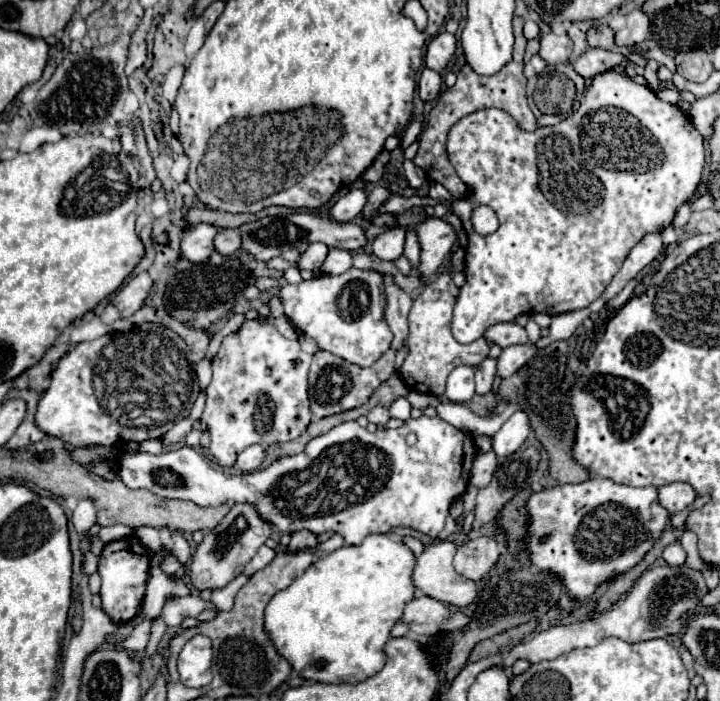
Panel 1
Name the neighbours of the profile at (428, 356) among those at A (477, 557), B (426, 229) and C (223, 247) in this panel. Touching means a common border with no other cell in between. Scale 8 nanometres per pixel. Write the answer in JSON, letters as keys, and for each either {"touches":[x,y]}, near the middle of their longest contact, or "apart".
{"A":"apart","B":{"touches":[431,279]},"C":"apart"}

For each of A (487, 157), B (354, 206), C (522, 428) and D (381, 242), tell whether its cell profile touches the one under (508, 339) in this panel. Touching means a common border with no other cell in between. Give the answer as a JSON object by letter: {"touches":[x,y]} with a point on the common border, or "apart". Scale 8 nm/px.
{"A":{"touches":[496,324]},"B":"apart","C":"apart","D":"apart"}

